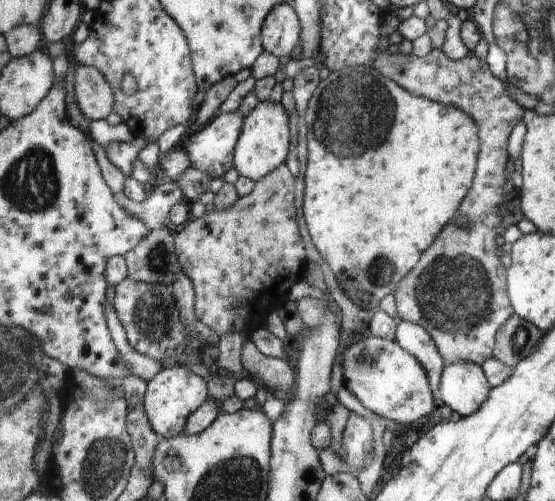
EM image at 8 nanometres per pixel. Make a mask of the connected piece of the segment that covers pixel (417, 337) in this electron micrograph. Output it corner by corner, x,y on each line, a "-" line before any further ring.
398,319
396,326
396,337
395,341
398,341
402,345
403,349
406,349
408,353
411,353
426,369
426,375
429,377
429,384
431,392
434,392
434,397
437,399
439,394
439,385
442,375
442,368
444,362
442,356
439,354
433,339
429,336
429,333
422,327
407,321

